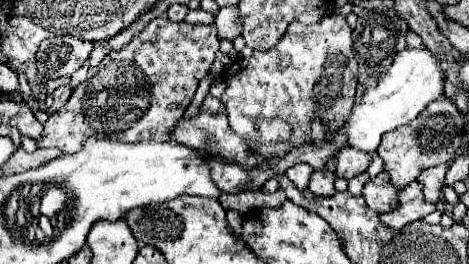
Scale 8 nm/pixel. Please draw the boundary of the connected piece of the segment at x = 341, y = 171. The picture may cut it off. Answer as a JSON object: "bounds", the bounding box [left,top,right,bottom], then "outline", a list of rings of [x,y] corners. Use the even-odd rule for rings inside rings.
{"bounds":[335,146,371,180],"outline":[[[347,146],[347,148],[341,148],[337,152],[335,174],[339,178],[349,180],[349,178],[353,178],[361,172],[367,172],[369,164],[371,164],[371,154],[369,152],[361,152],[361,150],[355,150],[355,148]]]}

